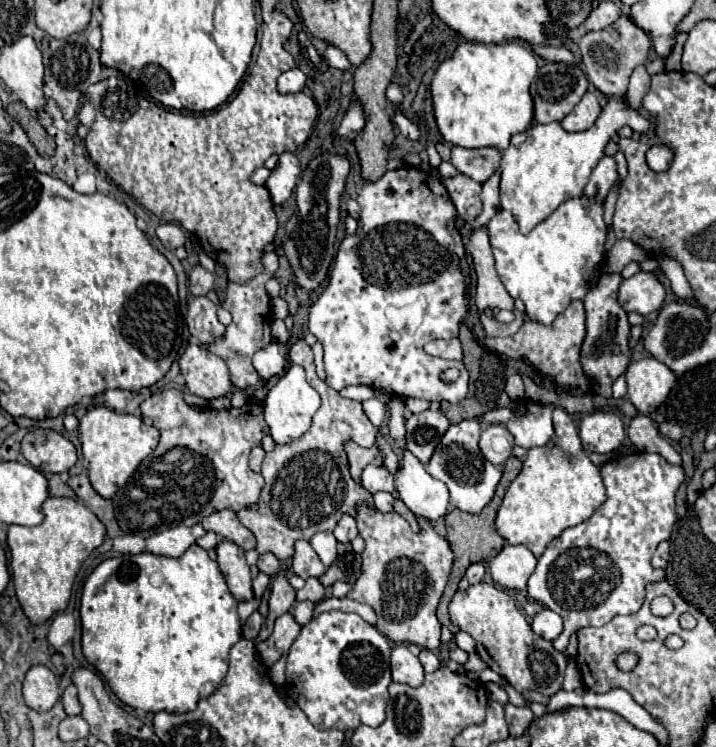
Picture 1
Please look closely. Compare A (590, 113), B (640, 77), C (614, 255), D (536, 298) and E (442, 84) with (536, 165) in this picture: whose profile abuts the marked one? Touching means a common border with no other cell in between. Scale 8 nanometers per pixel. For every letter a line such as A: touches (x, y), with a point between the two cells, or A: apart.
A: touches (585, 130)
B: touches (630, 105)
C: apart
D: touches (540, 221)
E: touches (516, 133)

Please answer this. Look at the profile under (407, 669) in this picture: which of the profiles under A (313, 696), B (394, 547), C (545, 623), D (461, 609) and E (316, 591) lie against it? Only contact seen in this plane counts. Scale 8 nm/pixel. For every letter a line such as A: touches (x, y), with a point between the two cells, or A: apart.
A: touches (390, 663)
B: touches (400, 643)
C: apart
D: apart
E: apart

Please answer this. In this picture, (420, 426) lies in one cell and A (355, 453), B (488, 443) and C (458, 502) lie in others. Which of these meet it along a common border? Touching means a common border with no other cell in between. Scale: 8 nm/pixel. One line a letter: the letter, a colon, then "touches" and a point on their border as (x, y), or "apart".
A: apart
B: apart
C: touches (437, 444)

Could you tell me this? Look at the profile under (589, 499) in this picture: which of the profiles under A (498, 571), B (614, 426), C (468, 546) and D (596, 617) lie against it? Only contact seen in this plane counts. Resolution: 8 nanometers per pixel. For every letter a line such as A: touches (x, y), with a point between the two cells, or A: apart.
A: touches (524, 545)
B: touches (580, 438)
C: touches (501, 502)
D: touches (586, 519)

